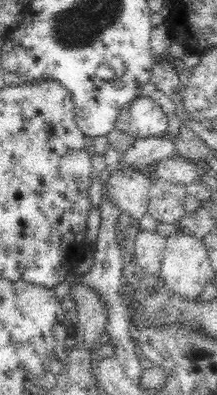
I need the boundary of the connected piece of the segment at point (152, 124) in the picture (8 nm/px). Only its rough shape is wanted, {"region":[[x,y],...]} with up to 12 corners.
{"region":[[154,97],[129,107],[129,132],[167,135],[167,115]]}

